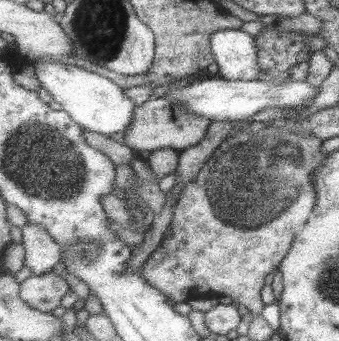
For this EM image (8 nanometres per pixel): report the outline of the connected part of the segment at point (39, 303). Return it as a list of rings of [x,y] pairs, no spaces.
[[[54,272],[44,275],[33,274],[21,284],[22,297],[34,308],[52,313],[63,306],[65,297],[70,293],[70,283]]]

